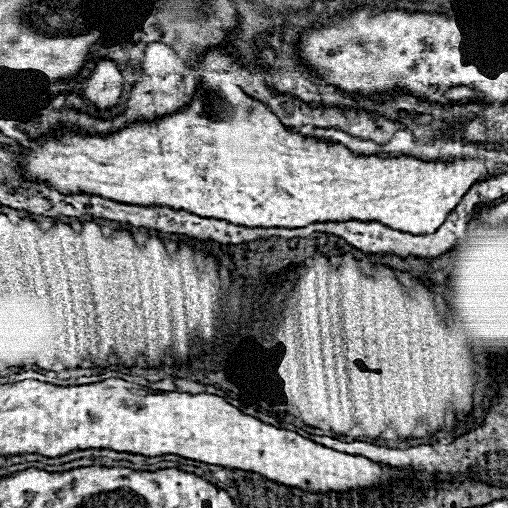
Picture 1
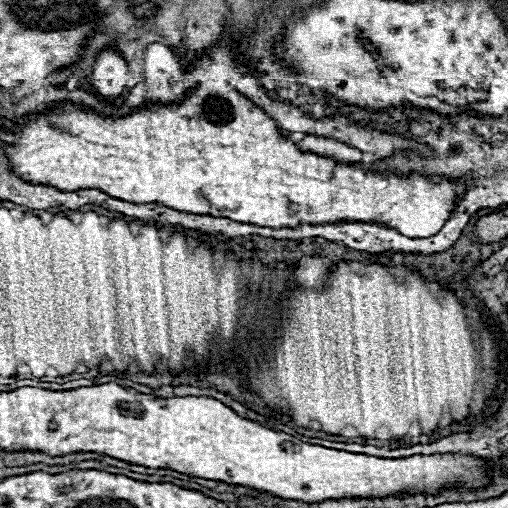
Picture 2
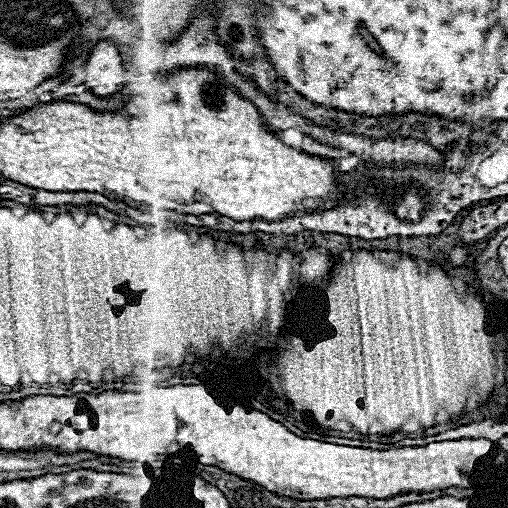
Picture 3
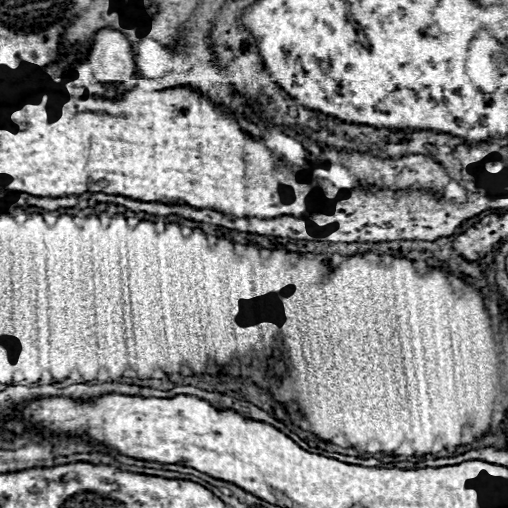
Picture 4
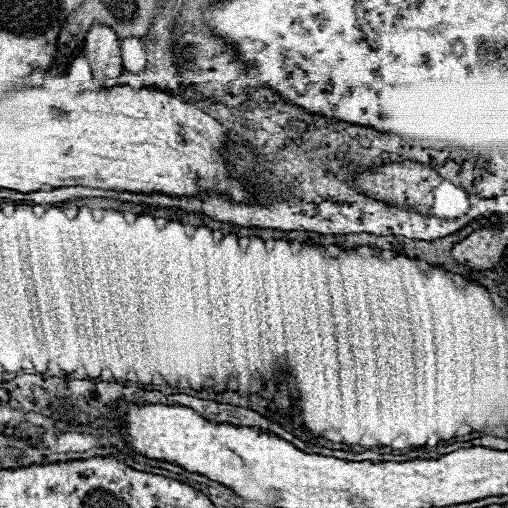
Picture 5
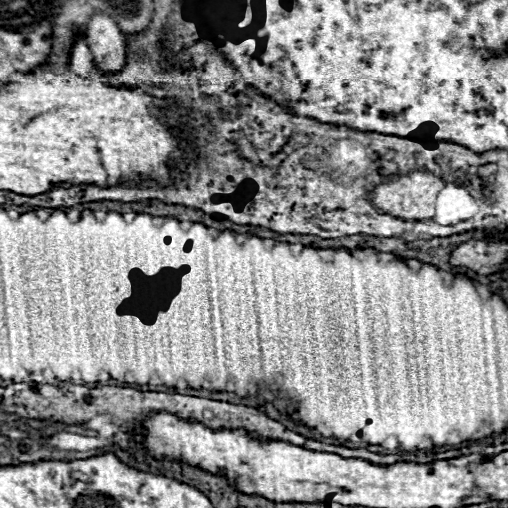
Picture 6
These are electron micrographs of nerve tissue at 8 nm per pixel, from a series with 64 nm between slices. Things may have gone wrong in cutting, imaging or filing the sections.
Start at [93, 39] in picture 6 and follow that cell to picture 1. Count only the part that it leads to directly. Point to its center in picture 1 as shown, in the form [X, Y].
[105, 89]

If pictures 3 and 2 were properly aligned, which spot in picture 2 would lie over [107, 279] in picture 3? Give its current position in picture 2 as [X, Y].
[103, 274]

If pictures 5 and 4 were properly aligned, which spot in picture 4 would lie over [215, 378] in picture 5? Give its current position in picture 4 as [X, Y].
[216, 369]

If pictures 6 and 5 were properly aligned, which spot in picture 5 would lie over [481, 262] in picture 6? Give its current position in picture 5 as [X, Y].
[485, 261]

